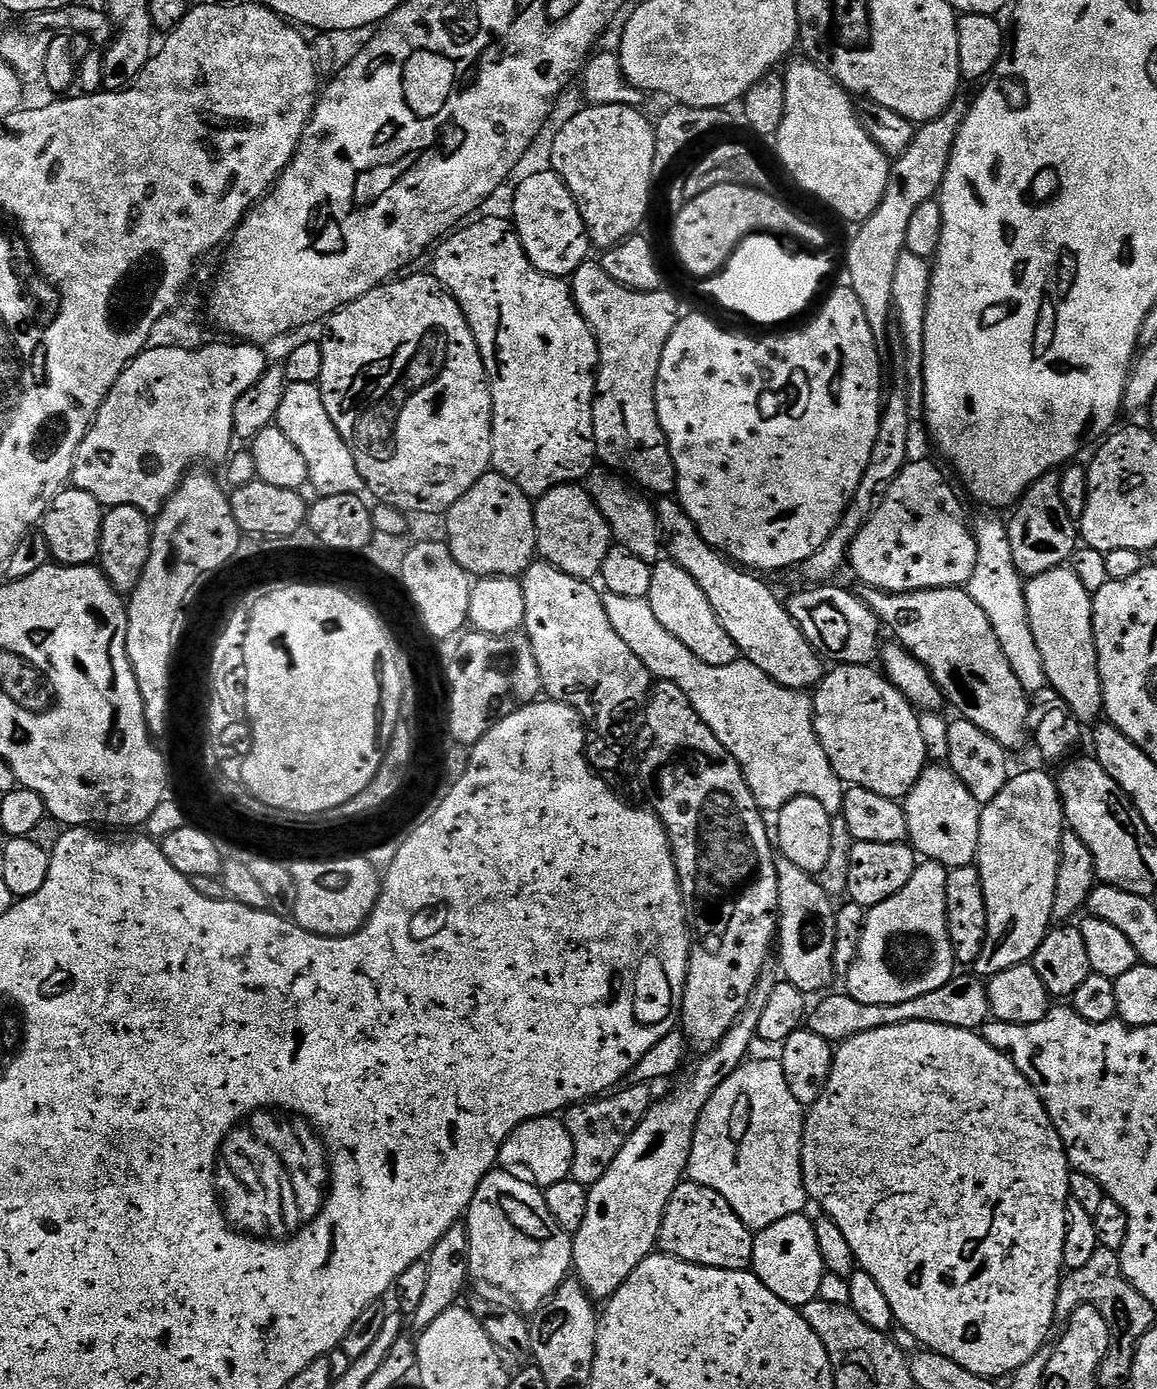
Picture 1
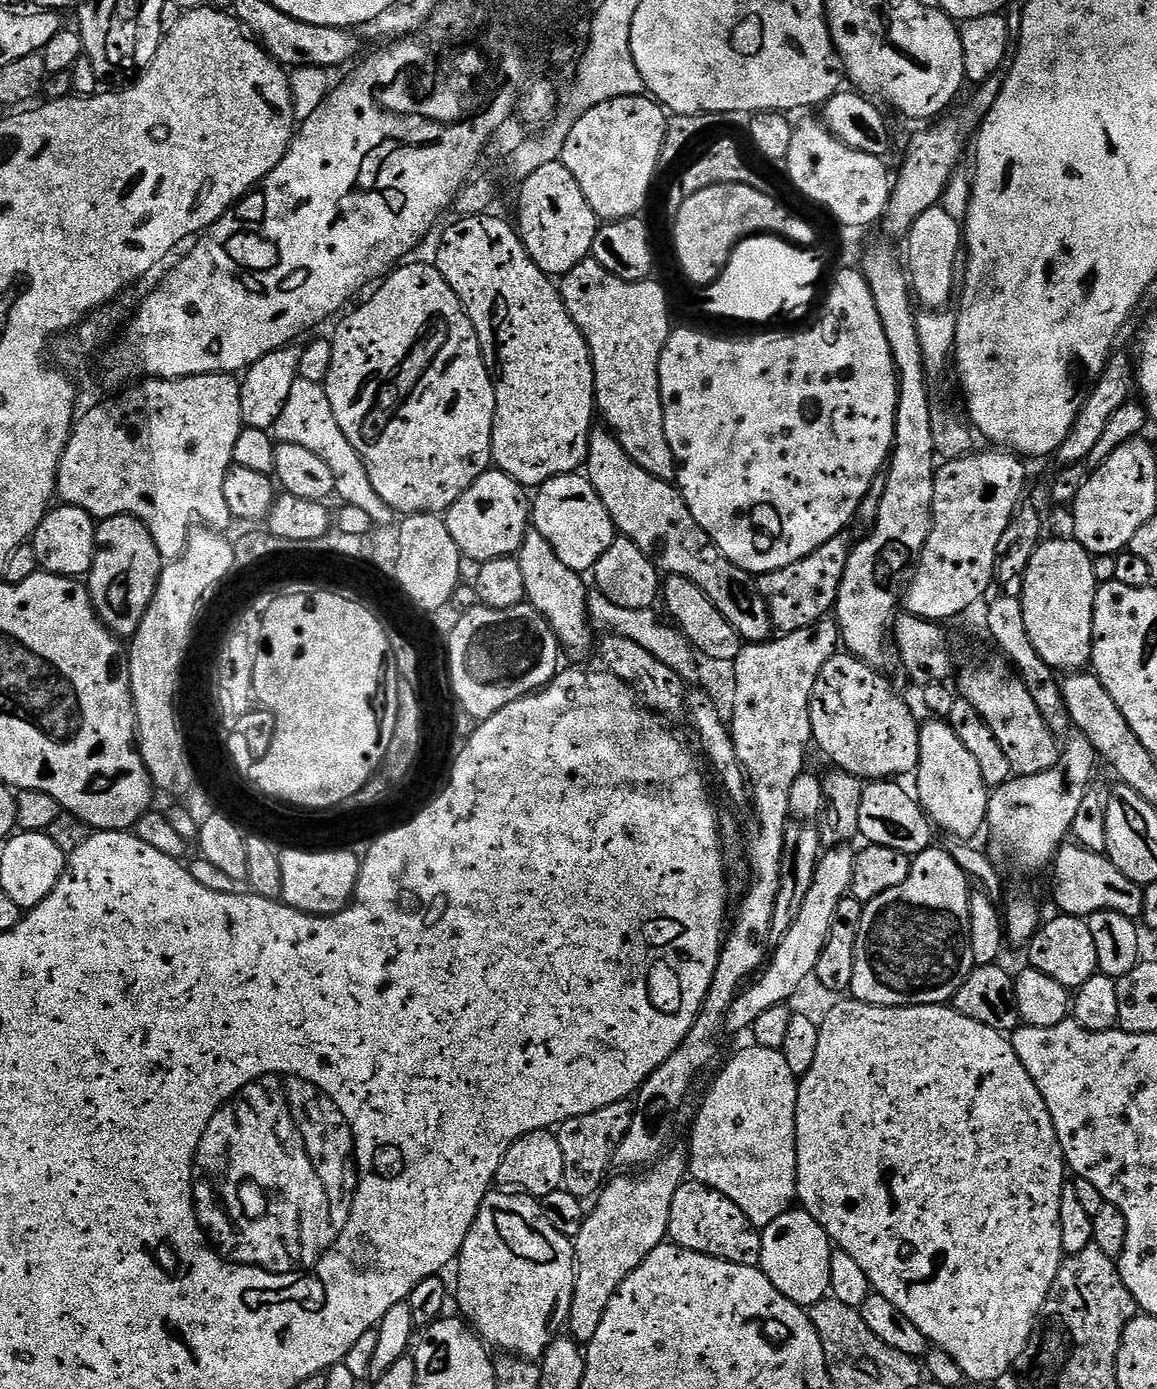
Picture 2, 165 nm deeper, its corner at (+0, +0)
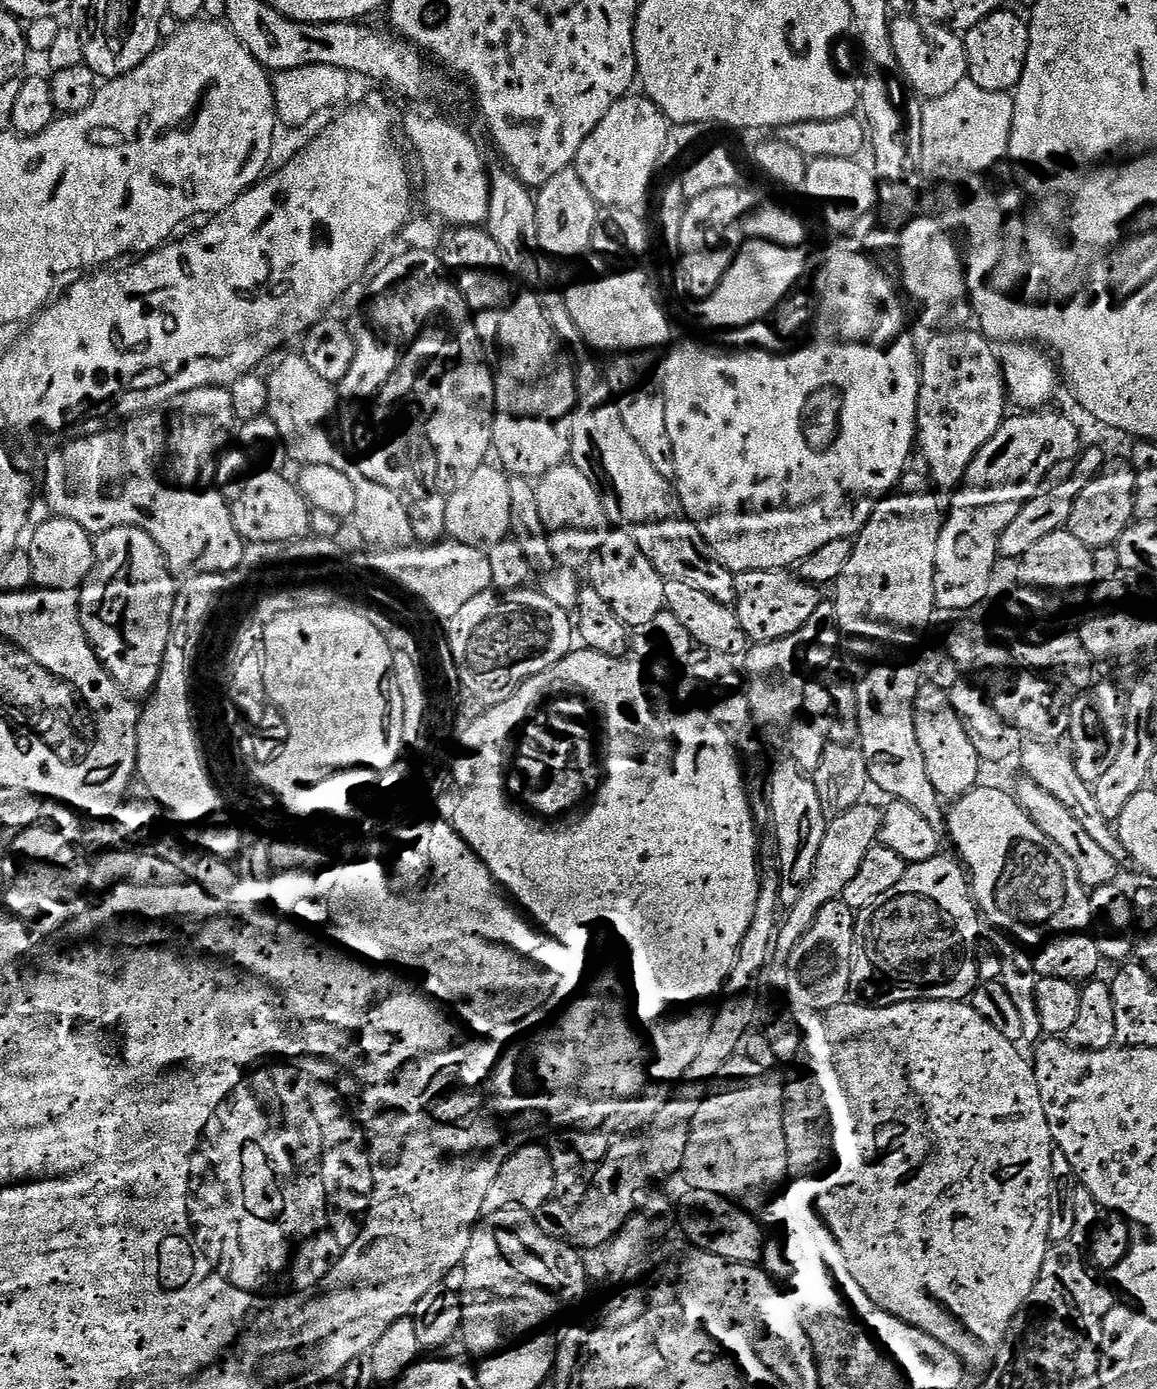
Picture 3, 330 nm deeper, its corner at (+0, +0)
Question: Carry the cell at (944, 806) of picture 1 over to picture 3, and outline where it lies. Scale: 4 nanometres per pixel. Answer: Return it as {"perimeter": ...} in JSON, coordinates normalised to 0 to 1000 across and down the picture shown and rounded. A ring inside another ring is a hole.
{"perimeter":[[[801,491],[796,492],[790,505],[790,526],[793,526],[793,537],[797,537],[797,543],[800,546],[804,563],[807,563],[807,569],[813,575],[834,573],[848,564],[847,544],[845,540],[842,540],[838,531],[835,531],[835,526],[818,497]]]}

